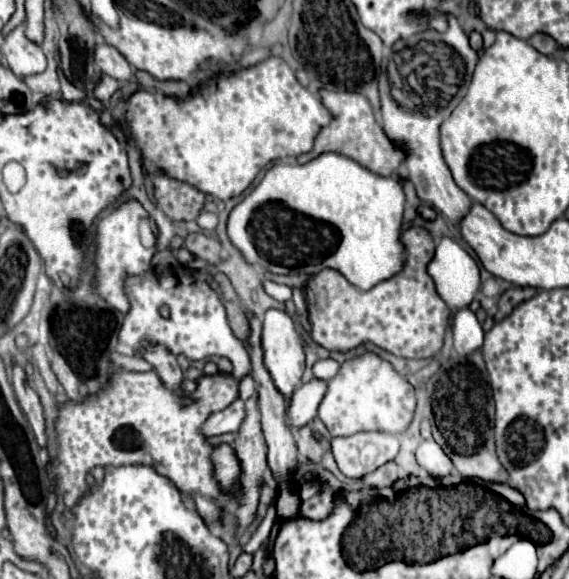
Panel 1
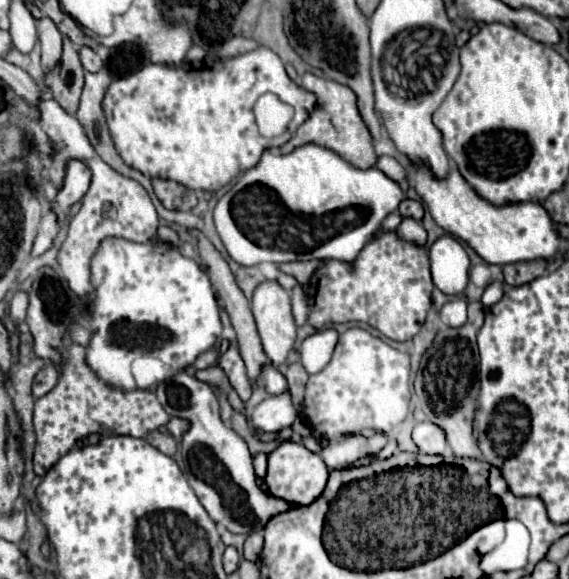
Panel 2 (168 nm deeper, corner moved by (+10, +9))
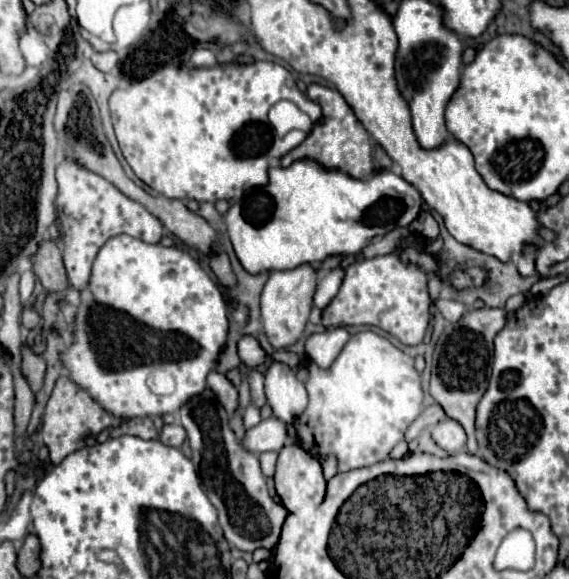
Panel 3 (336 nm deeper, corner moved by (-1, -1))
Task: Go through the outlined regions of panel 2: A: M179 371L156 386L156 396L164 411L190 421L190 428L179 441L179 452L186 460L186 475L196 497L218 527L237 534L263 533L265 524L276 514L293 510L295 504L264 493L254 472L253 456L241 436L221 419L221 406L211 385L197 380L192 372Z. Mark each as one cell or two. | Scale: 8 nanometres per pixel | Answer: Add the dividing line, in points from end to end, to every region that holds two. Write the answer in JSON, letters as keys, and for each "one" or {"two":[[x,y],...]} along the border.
{"A":"one"}

